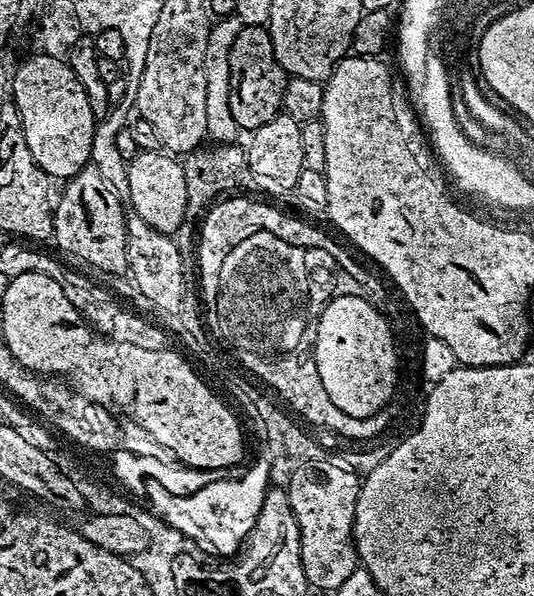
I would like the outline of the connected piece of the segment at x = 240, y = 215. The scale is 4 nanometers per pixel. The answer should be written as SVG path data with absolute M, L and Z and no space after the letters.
M236 194L231 198L221 199L209 208L204 219L199 221L200 245L196 248L196 256L200 259L200 284L204 290L212 289L217 279L218 265L226 262L226 254L238 246L250 234L259 232L269 232L284 242L290 242L294 246L303 248L317 248L327 252L336 252L338 246L320 228L315 228L312 224L307 224L304 220L299 220L296 216L291 216L288 212L283 212L280 208L275 208L272 204L263 204L260 198L249 198L244 194Z

